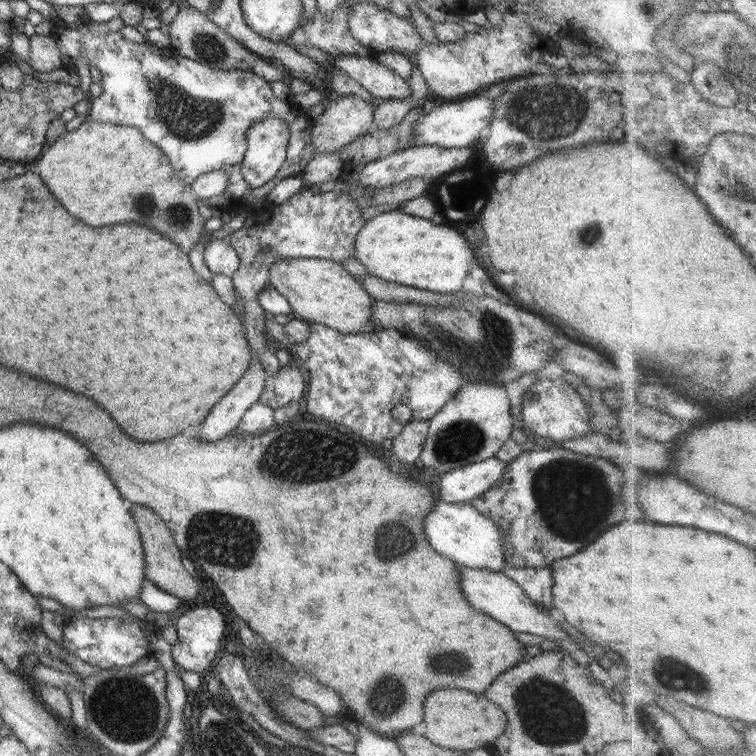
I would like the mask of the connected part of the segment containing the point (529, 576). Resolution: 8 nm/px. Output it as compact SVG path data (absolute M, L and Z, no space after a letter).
M514 566L504 567L503 573L515 580L540 609L548 609L551 612L553 607L553 578L549 567L544 568L516 568Z

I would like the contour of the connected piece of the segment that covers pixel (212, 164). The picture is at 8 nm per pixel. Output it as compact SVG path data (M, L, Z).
M57 17L54 34L60 52L73 60L80 53L86 55L89 65L97 66L102 74L102 92L90 104L88 119L117 126L132 126L152 144L160 148L178 175L192 185L201 174L223 170L229 176L228 189L220 198L212 198L211 207L218 211L232 200L240 202L252 189L244 180L241 164L248 144L246 133L265 116L280 117L290 128L287 158L277 175L260 190L260 202L280 180L301 175L314 155L312 150L313 116L292 102L274 96L270 83L248 69L216 69L182 56L172 46L159 48L150 42L126 41L120 32L99 35L88 29L88 19L67 23Z

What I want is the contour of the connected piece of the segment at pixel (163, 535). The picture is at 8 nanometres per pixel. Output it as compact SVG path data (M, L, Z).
M134 506L132 508L132 516L134 516L141 541L145 552L146 572L145 578L153 582L160 590L169 592L172 596L177 596L182 602L193 600L198 596L198 584L192 577L192 574L182 565L182 552L180 547L175 543L172 532L166 526L163 520L156 512L152 512L150 508L144 506Z

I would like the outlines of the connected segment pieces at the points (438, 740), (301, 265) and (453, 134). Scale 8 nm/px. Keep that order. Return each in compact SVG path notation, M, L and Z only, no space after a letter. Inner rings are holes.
M442 688L432 692L424 702L423 721L426 733L423 735L436 746L454 751L474 751L494 744L496 736L505 732L507 716L502 708L484 698L482 694L464 692L458 688Z
M314 258L280 260L269 268L269 284L288 300L292 317L323 324L344 334L374 330L370 322L374 298L338 262Z
M478 93L462 100L429 102L414 128L414 144L440 146L440 148L465 148L480 140L484 130L490 125L494 99Z

